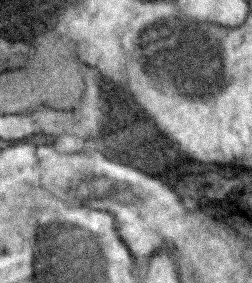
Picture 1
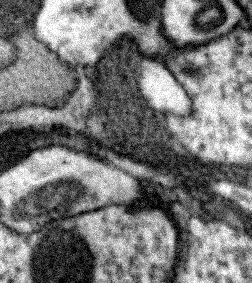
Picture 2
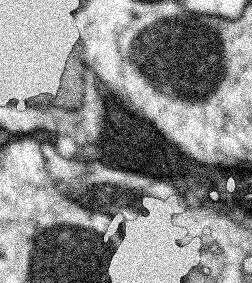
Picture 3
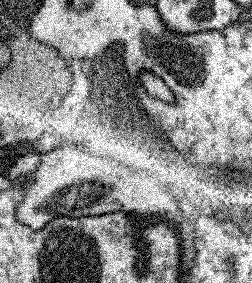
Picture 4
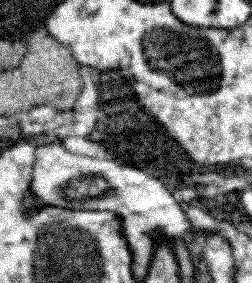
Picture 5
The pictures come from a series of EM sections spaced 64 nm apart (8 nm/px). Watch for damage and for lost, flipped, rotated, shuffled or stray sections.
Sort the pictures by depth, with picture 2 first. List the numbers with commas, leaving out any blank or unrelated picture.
2, 4, 5, 1, 3

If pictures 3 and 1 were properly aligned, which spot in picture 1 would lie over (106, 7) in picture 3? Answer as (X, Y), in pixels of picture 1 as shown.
(108, 4)

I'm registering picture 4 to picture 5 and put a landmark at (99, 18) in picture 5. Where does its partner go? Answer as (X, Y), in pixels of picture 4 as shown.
(95, 11)

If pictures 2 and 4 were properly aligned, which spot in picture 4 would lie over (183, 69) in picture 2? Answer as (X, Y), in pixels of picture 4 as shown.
(175, 67)

